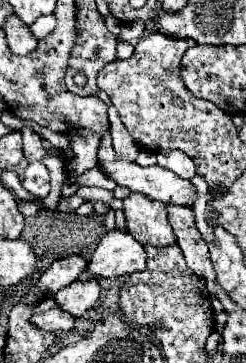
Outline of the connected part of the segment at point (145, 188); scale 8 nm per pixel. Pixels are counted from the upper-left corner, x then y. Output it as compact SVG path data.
M107 131L100 142L100 150L98 150L98 164L104 168L104 172L118 184L118 186L126 186L132 192L140 192L144 196L148 196L150 200L160 200L164 204L176 204L176 206L194 206L194 198L196 198L196 186L190 180L180 178L178 174L174 174L168 168L162 166L138 166L134 162L128 162L120 156L116 156L116 152L112 150L112 139L110 131Z

